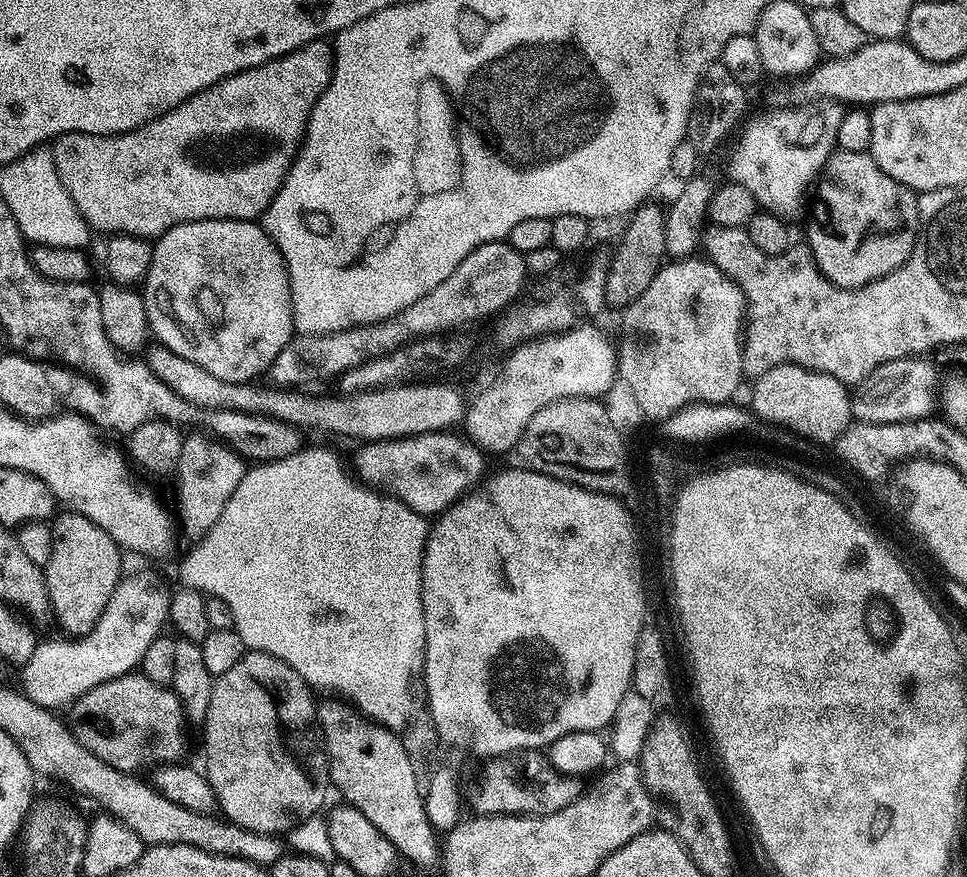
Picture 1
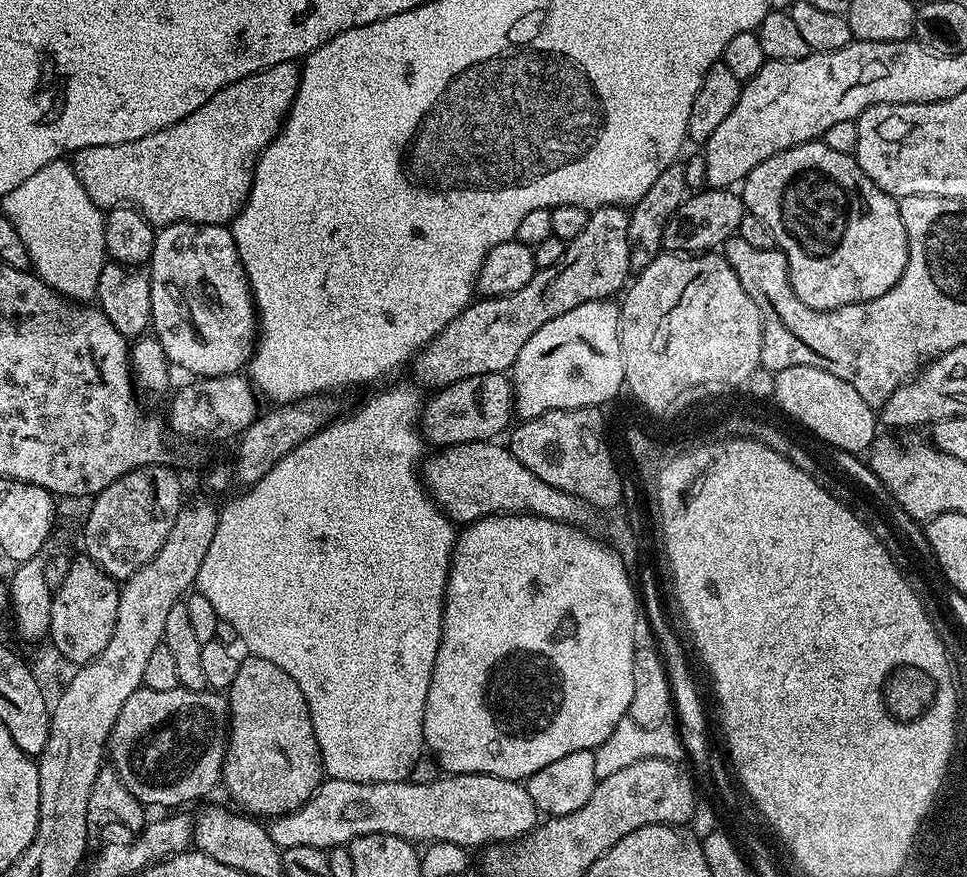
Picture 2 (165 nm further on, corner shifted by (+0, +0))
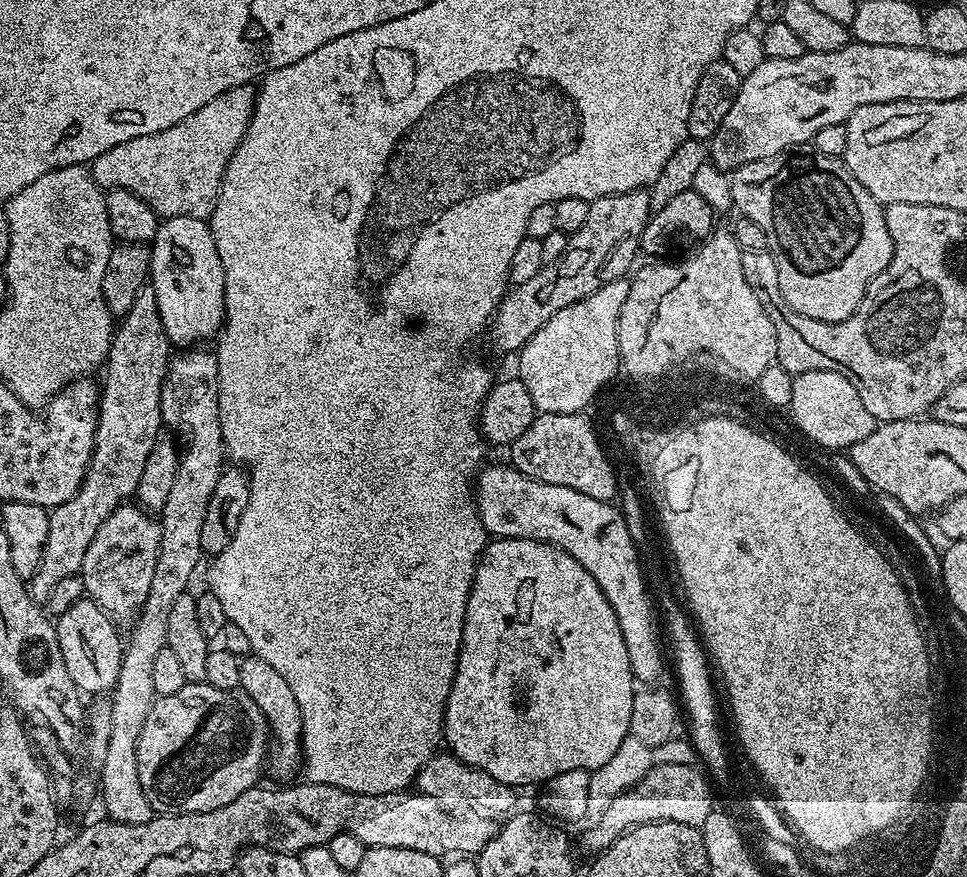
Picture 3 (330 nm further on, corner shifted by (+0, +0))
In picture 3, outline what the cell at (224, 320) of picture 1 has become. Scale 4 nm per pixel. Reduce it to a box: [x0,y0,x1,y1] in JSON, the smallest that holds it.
[150,216,226,350]

